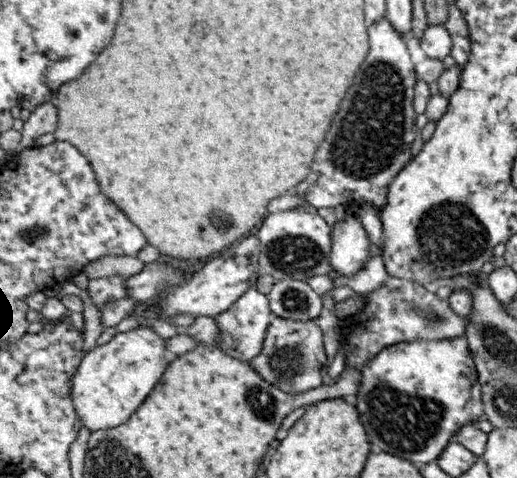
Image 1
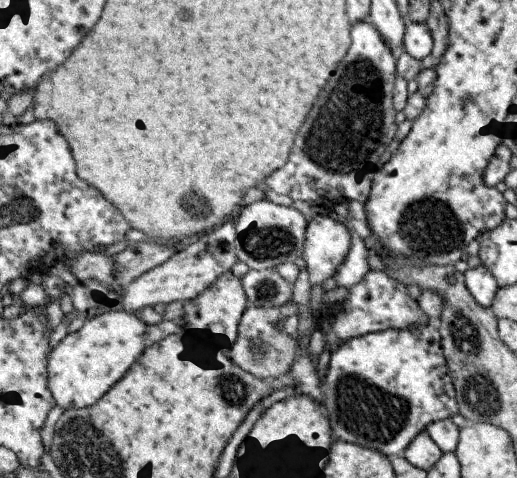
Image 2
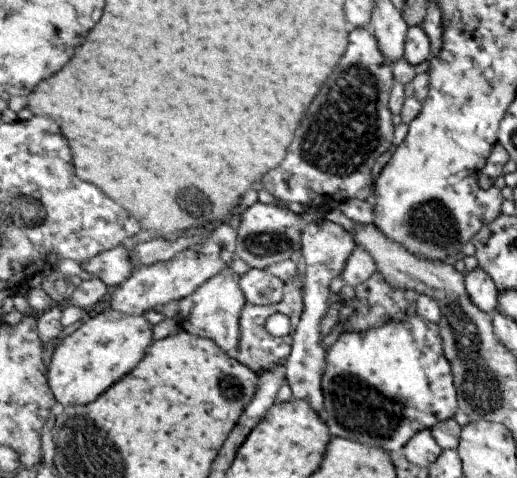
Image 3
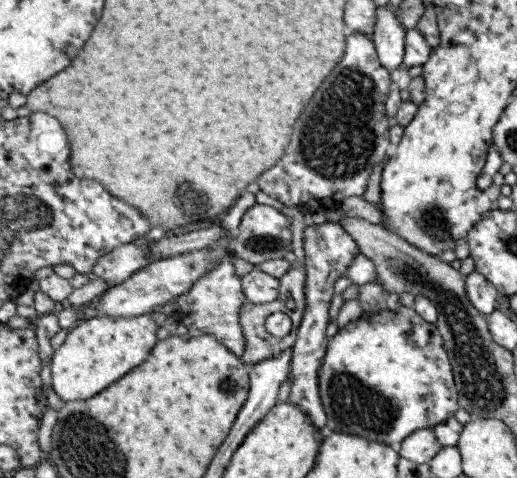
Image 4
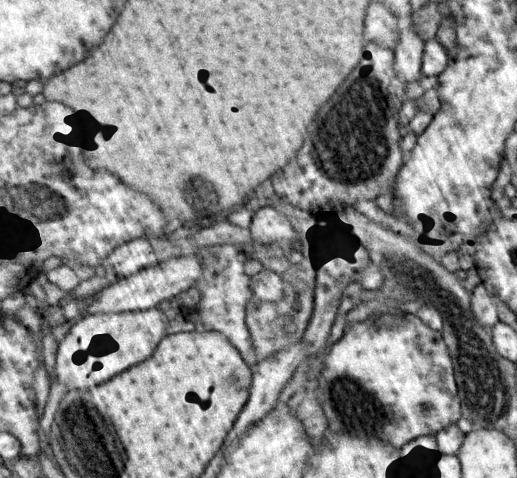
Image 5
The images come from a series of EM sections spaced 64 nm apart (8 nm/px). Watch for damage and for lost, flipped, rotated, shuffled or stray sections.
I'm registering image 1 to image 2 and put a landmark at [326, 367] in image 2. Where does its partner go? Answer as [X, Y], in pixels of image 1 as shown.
[354, 375]

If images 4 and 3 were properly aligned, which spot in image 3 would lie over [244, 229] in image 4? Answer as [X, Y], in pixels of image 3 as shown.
[244, 229]

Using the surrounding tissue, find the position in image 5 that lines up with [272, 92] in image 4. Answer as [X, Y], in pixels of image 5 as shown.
[289, 93]

